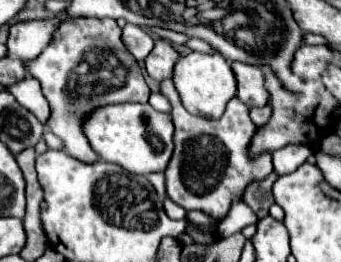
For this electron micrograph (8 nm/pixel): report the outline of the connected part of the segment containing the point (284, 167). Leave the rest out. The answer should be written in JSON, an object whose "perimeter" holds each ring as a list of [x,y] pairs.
{"perimeter":[[[283,146],[279,150],[273,152],[273,168],[279,176],[283,174],[291,174],[293,170],[297,170],[309,156],[313,154],[313,150],[309,146]]]}

